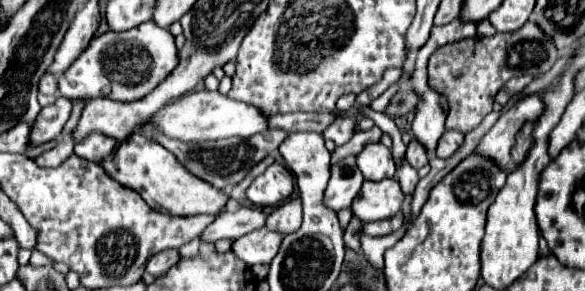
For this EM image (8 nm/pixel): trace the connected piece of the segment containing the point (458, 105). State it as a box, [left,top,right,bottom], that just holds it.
[428,21,556,133]

